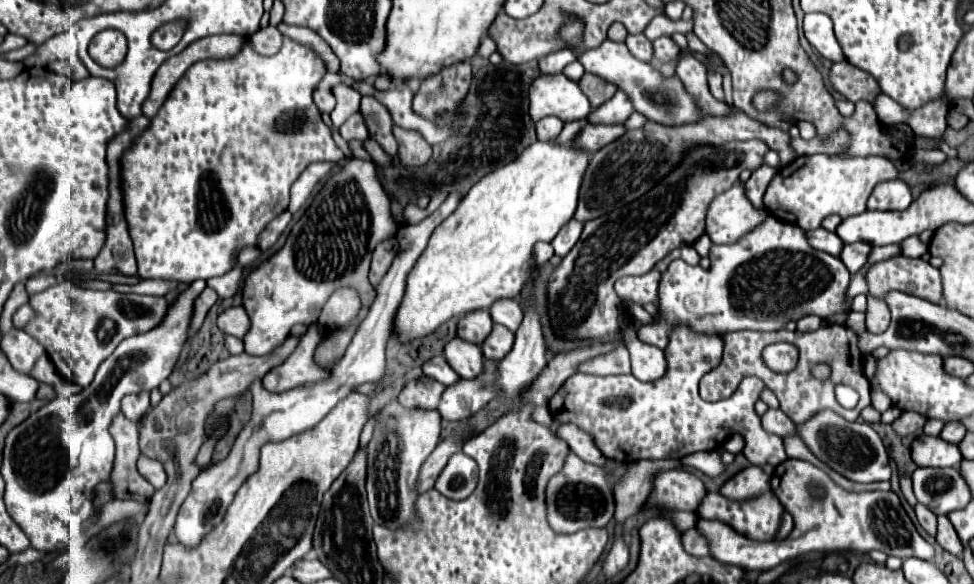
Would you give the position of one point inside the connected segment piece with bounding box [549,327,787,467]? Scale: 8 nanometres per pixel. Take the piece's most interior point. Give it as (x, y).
(629, 420)

